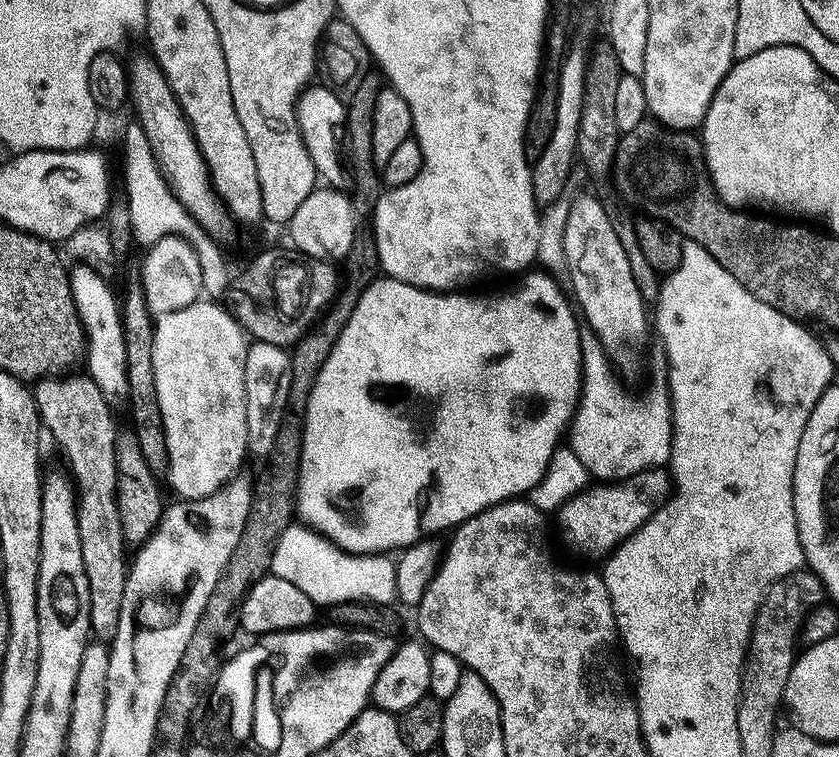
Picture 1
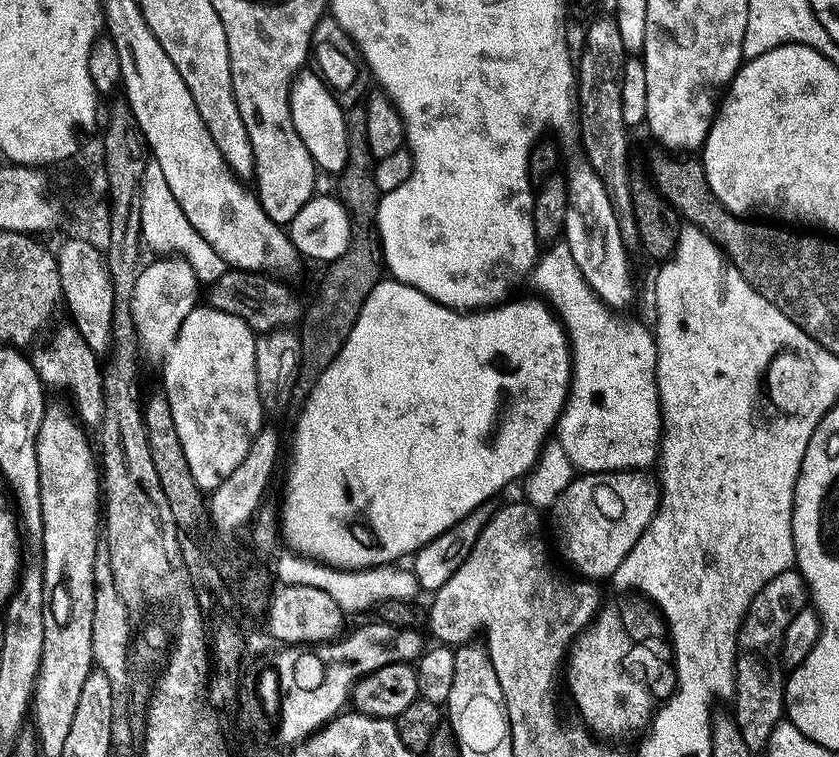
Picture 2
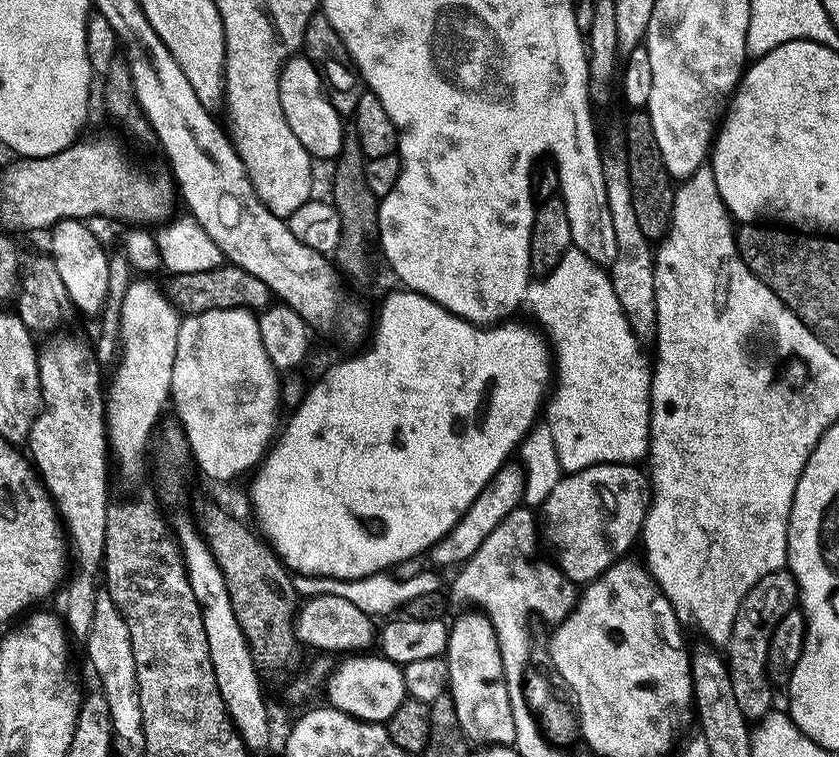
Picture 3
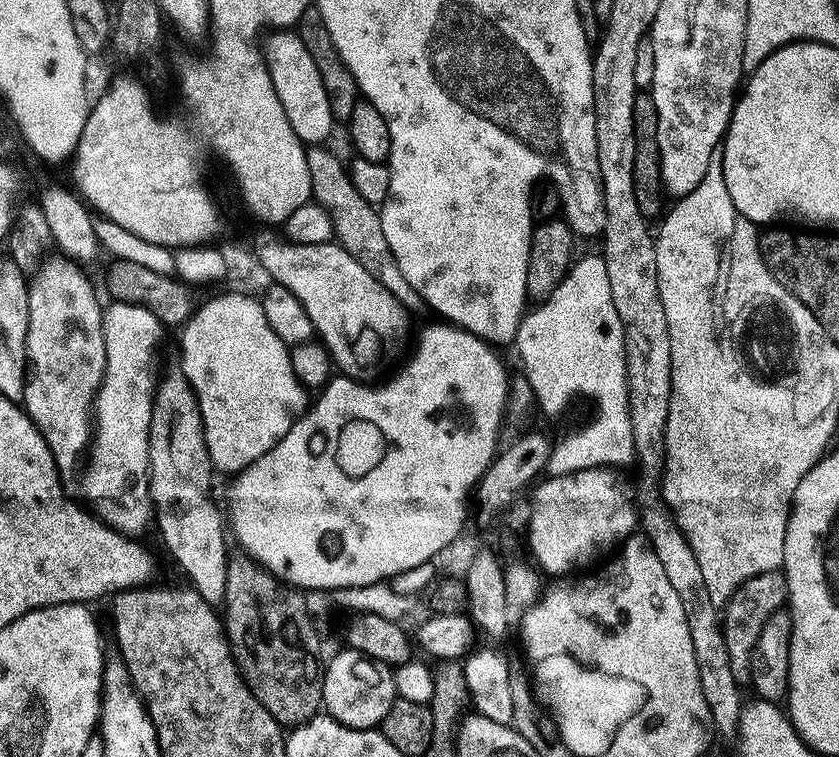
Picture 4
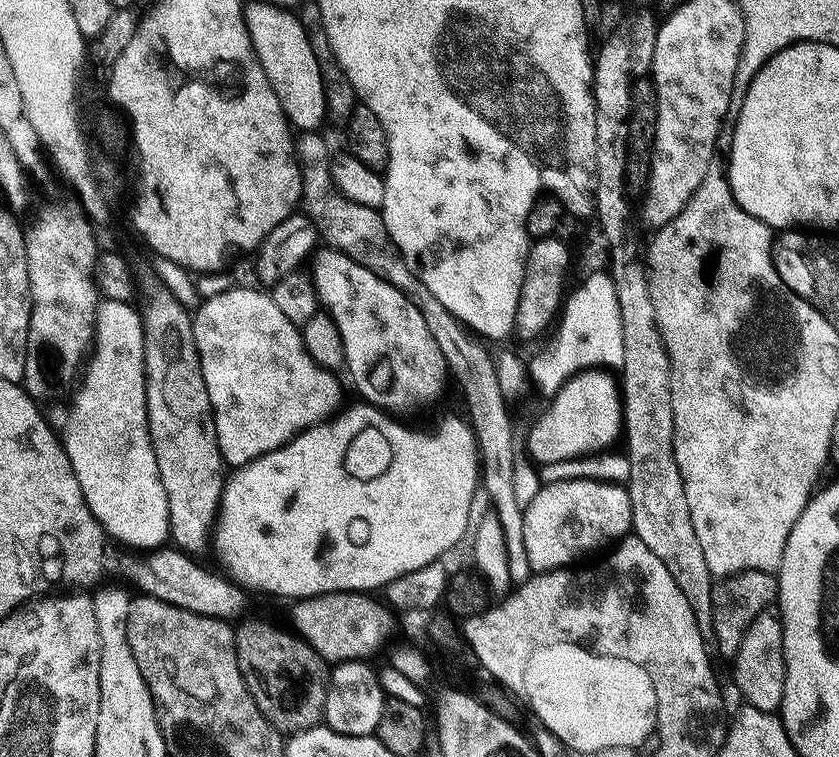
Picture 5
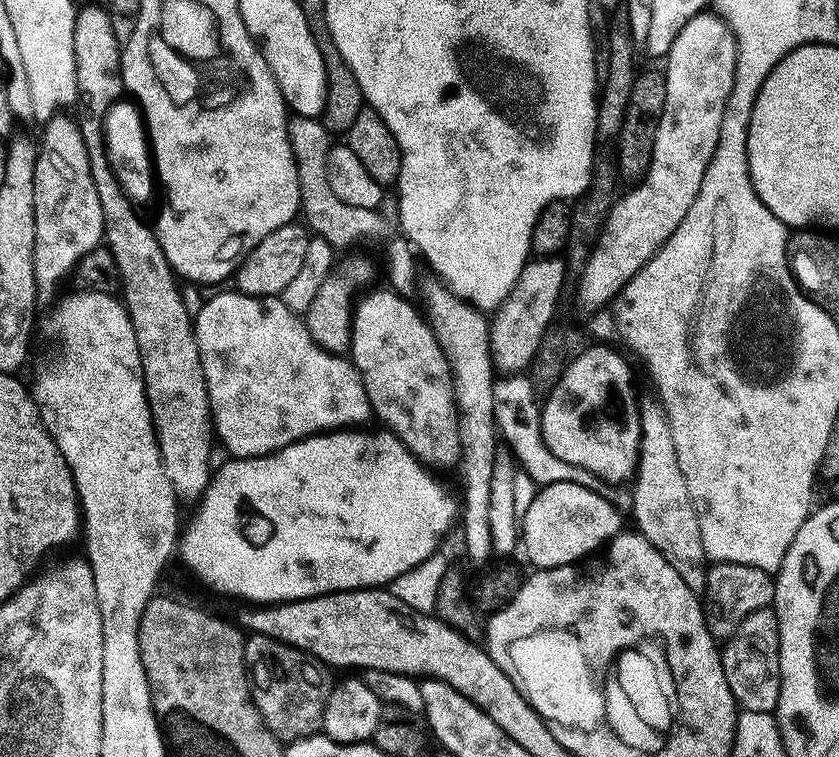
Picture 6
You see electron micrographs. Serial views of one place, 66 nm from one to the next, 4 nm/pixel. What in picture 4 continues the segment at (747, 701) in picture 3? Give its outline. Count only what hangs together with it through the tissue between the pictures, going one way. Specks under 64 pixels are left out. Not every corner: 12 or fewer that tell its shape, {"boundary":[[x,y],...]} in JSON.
{"boundary":[[783,571],[746,582],[722,612],[734,678],[751,685],[766,622],[785,611]]}

